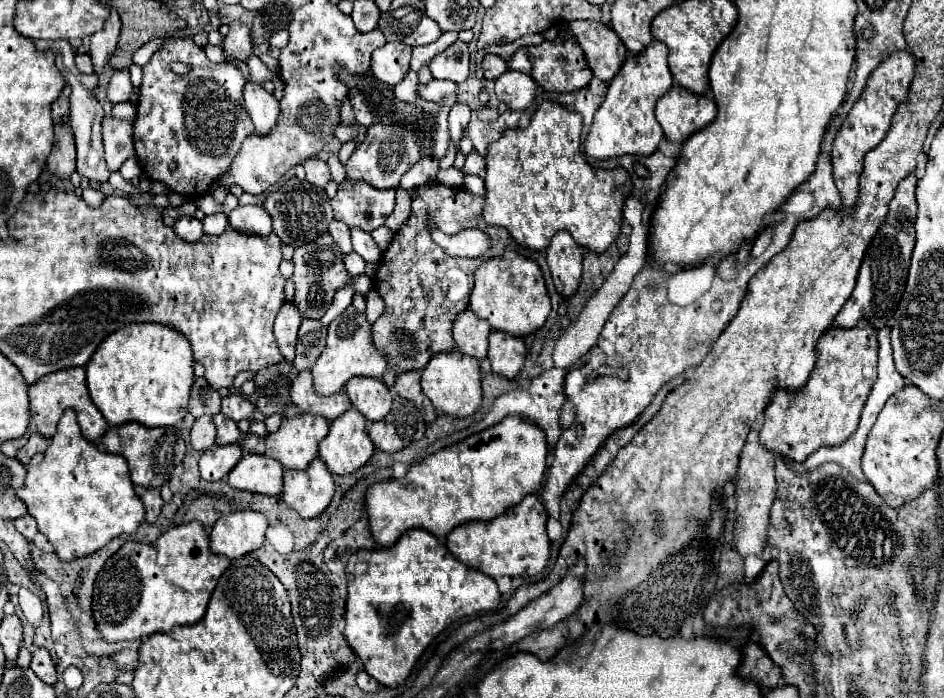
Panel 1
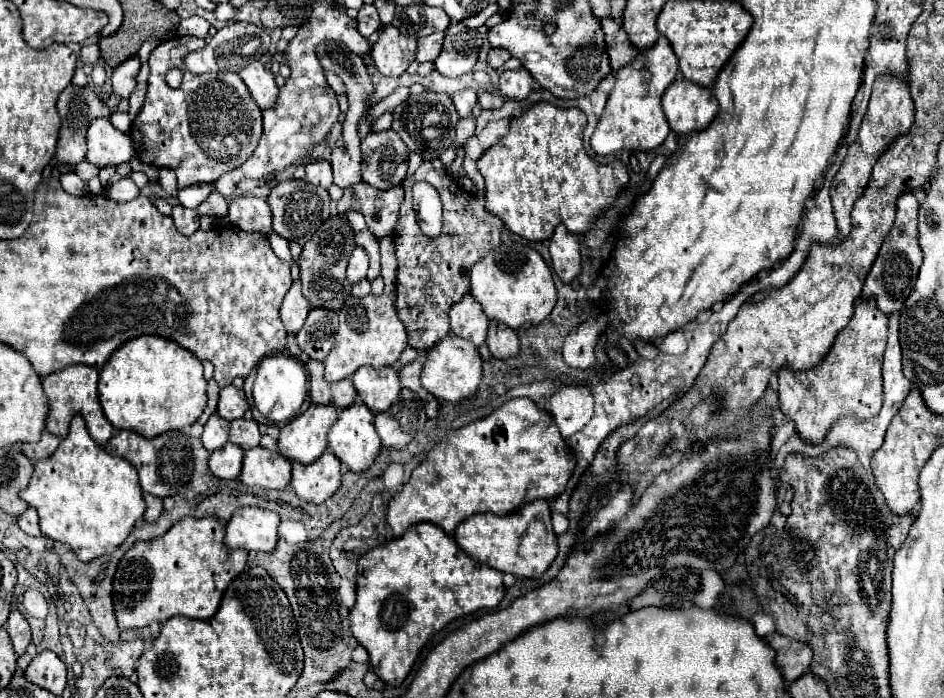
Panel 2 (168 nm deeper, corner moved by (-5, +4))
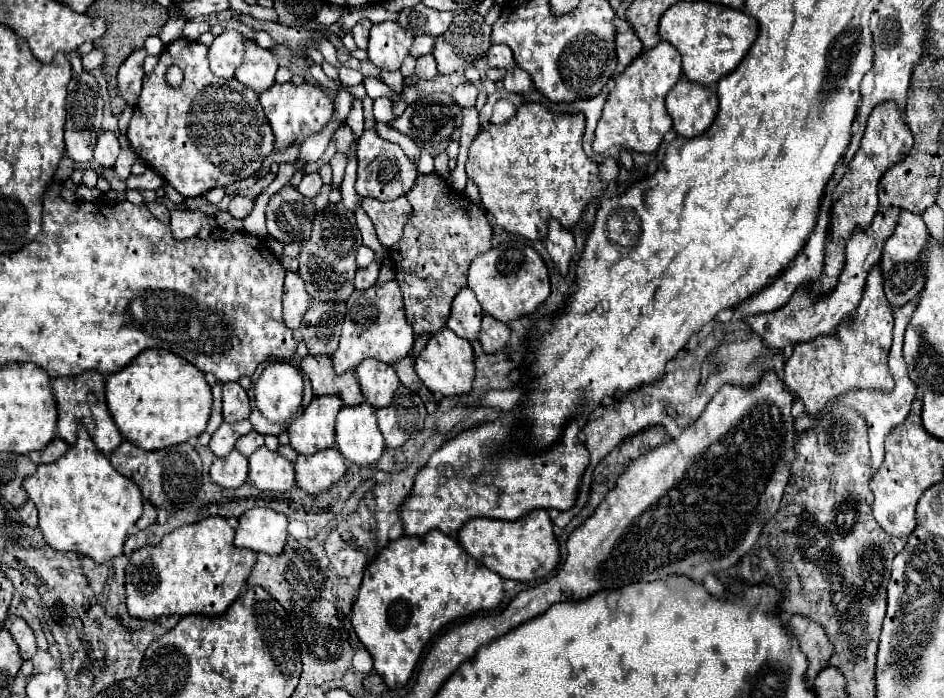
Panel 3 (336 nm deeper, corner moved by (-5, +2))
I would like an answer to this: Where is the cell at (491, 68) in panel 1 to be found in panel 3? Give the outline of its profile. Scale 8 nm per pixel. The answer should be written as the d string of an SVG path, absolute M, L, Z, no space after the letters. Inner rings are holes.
M491 45L491 49L487 51L487 67L503 67L503 69L511 69L515 65L513 61L513 53L509 47L505 45Z

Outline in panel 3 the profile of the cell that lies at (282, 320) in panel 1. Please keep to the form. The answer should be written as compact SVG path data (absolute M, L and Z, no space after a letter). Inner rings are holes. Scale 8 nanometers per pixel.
M287 271L285 289L283 289L283 321L289 329L299 329L301 319L309 307L309 295L299 273Z

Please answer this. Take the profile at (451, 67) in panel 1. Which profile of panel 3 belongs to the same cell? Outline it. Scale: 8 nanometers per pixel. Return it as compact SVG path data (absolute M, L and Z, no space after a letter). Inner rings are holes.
M461 13L453 17L451 27L437 37L433 57L437 59L439 73L451 75L465 71L489 51L491 27L477 13Z

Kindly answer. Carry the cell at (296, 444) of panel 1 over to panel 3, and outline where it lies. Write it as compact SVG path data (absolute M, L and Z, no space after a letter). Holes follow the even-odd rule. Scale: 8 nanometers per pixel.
M315 397L301 417L289 425L289 445L299 455L313 455L335 443L335 417L343 407L339 397Z

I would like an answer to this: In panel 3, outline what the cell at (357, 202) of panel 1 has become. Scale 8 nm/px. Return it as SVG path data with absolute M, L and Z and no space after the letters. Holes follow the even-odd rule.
M365 197L361 207L373 221L377 229L377 237L385 247L391 247L401 239L403 225L413 211L405 197L397 197L393 201L379 201L373 197Z

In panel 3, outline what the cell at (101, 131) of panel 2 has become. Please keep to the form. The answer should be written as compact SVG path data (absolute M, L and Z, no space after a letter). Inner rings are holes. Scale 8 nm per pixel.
M101 131L99 139L97 139L97 145L95 145L95 155L93 155L93 159L95 159L101 167L109 169L109 167L115 165L117 157L119 157L119 151L121 151L121 145L119 145L117 135L111 133L111 131Z

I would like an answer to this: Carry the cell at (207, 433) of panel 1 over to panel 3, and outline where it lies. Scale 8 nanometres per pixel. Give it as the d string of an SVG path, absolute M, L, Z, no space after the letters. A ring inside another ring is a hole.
M249 419L241 421L241 423L221 423L219 429L211 435L211 441L209 441L209 449L217 455L217 457L225 457L233 451L235 447L235 441L239 437L243 437L245 433L251 431L251 423Z

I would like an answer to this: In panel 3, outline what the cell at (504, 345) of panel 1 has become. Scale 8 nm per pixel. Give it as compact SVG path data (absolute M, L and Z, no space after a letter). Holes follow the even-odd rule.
M489 315L483 317L479 341L481 341L485 353L501 351L509 343L509 337L511 337L511 329L505 323L501 323Z

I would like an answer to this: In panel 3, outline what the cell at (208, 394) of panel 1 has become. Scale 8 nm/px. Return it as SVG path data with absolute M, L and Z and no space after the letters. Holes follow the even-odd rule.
M215 383L211 387L211 391L213 391L213 409L211 409L211 417L207 423L207 433L215 433L215 429L223 421L223 417L221 417L221 383Z

